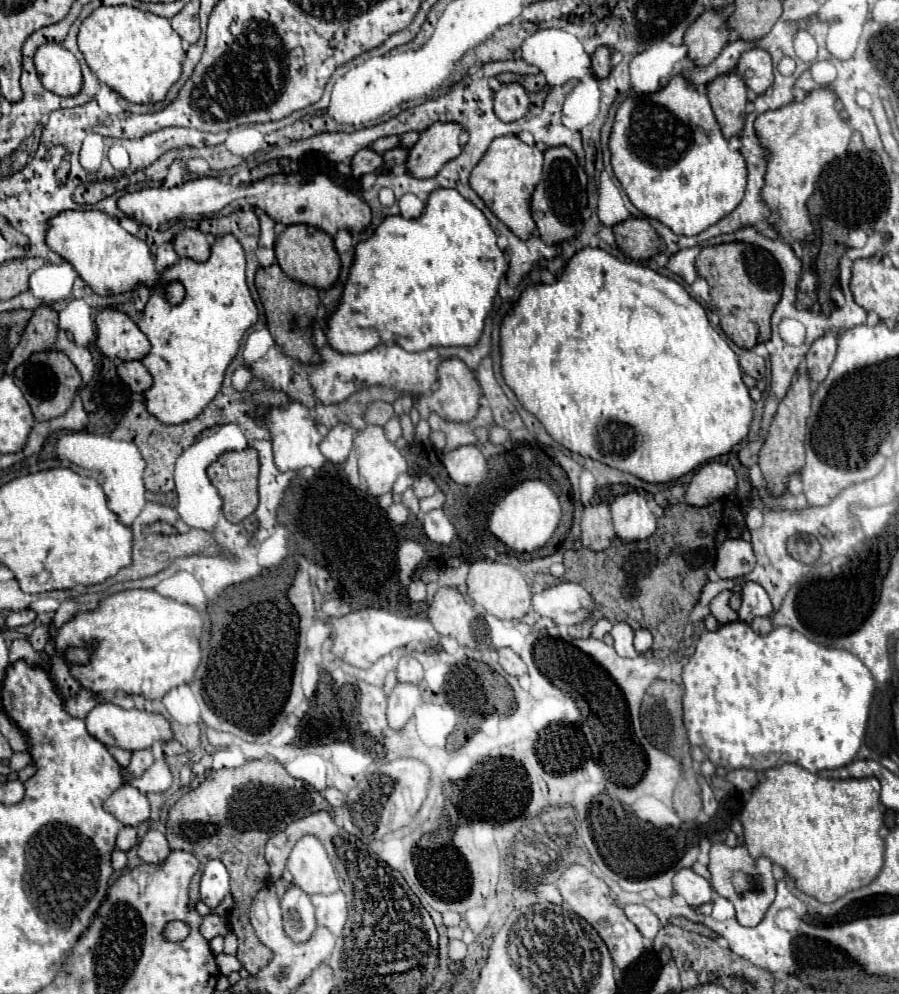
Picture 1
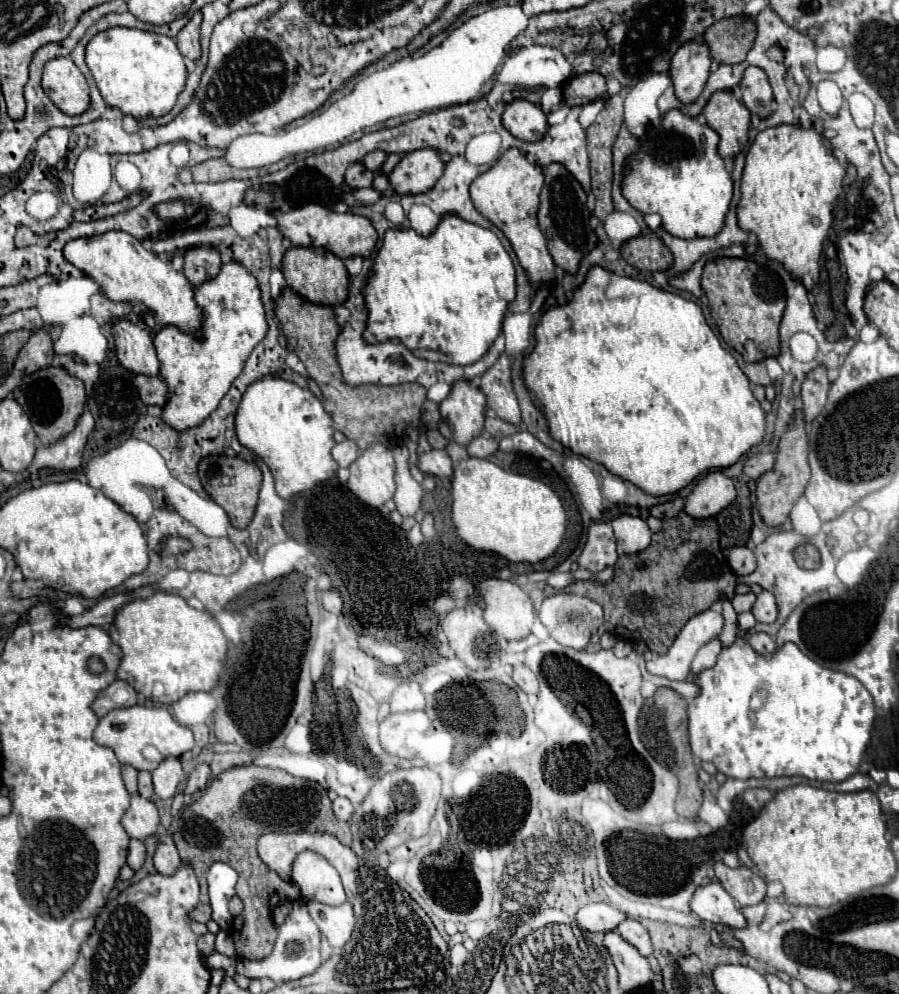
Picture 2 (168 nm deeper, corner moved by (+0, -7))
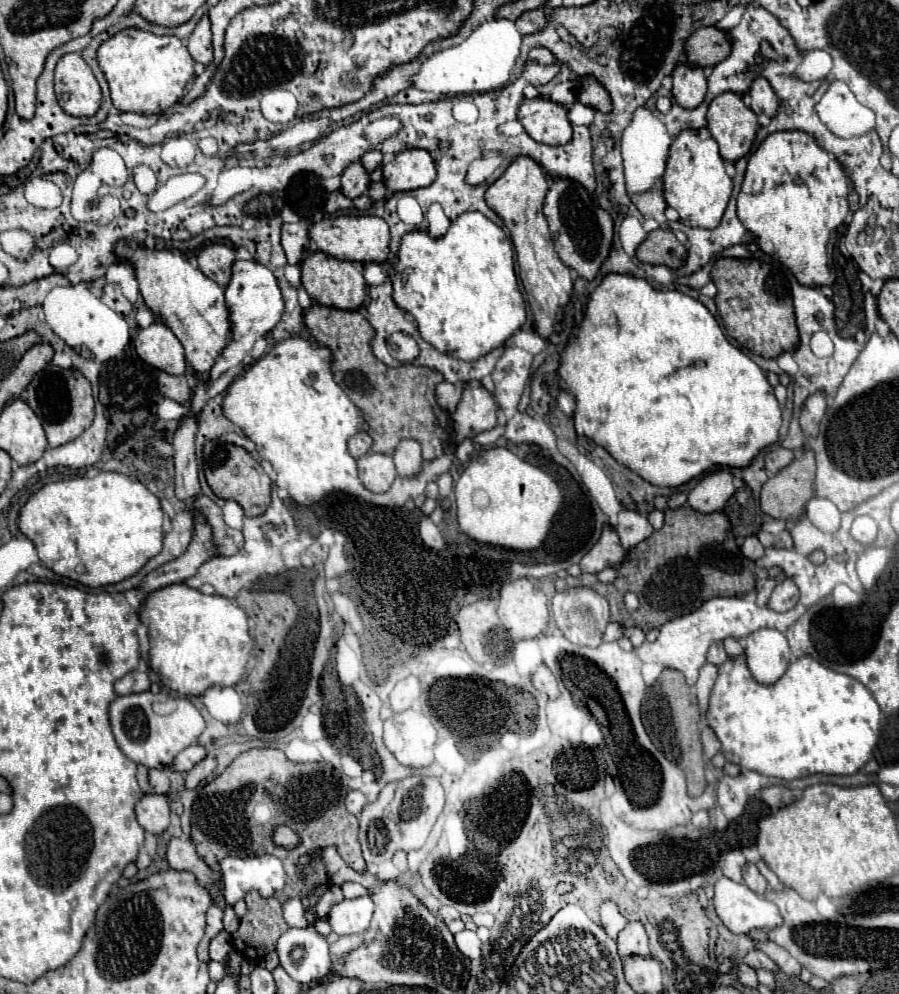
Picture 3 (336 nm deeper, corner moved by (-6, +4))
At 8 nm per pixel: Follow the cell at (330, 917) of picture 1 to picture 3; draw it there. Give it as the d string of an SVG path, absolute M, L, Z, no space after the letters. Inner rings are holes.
M368 895L356 899L344 899L330 907L328 923L332 931L338 935L360 935L368 929L372 911L374 903Z

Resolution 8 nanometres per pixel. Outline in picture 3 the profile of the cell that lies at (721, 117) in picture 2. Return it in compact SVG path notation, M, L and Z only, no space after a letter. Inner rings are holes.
M722 93L708 107L708 131L720 147L724 161L738 161L754 143L756 113L744 105L738 93Z

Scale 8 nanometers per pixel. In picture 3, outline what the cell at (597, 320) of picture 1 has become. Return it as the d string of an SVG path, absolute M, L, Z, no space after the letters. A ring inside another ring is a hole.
M608 273L600 281L600 285L590 293L586 313L582 321L572 329L570 339L560 353L560 367L558 375L566 385L566 391L576 399L576 409L572 415L574 427L578 435L584 435L592 439L596 445L604 447L612 457L616 457L618 463L626 465L630 471L638 473L644 481L660 487L678 487L682 483L688 483L690 479L698 477L706 469L714 465L726 465L726 467L746 467L760 449L772 445L778 439L778 429L782 423L780 410L784 405L778 405L774 397L774 389L770 387L766 373L738 347L732 347L726 335L722 333L718 321L712 317L712 313L694 297L684 295L676 289L656 289L646 279L634 277L628 273Z

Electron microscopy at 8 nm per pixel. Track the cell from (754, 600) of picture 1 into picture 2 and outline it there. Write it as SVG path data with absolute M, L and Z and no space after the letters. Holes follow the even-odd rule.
M762 590L758 594L758 598L756 598L756 604L752 608L752 614L756 616L758 622L766 622L766 624L774 622L776 616L778 616L778 606L776 606L774 594L768 592L768 590Z

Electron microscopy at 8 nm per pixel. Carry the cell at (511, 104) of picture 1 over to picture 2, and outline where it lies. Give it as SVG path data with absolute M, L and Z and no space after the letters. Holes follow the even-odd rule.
M514 100L512 104L508 104L502 116L502 122L512 136L524 142L542 140L548 130L546 114L542 112L540 106L528 100Z

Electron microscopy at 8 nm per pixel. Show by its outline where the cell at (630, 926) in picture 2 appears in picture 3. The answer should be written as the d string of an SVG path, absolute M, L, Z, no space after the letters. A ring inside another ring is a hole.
M628 921L626 927L620 931L618 935L618 953L620 957L626 955L650 955L650 947L648 947L648 937L646 937L646 929L640 921Z

